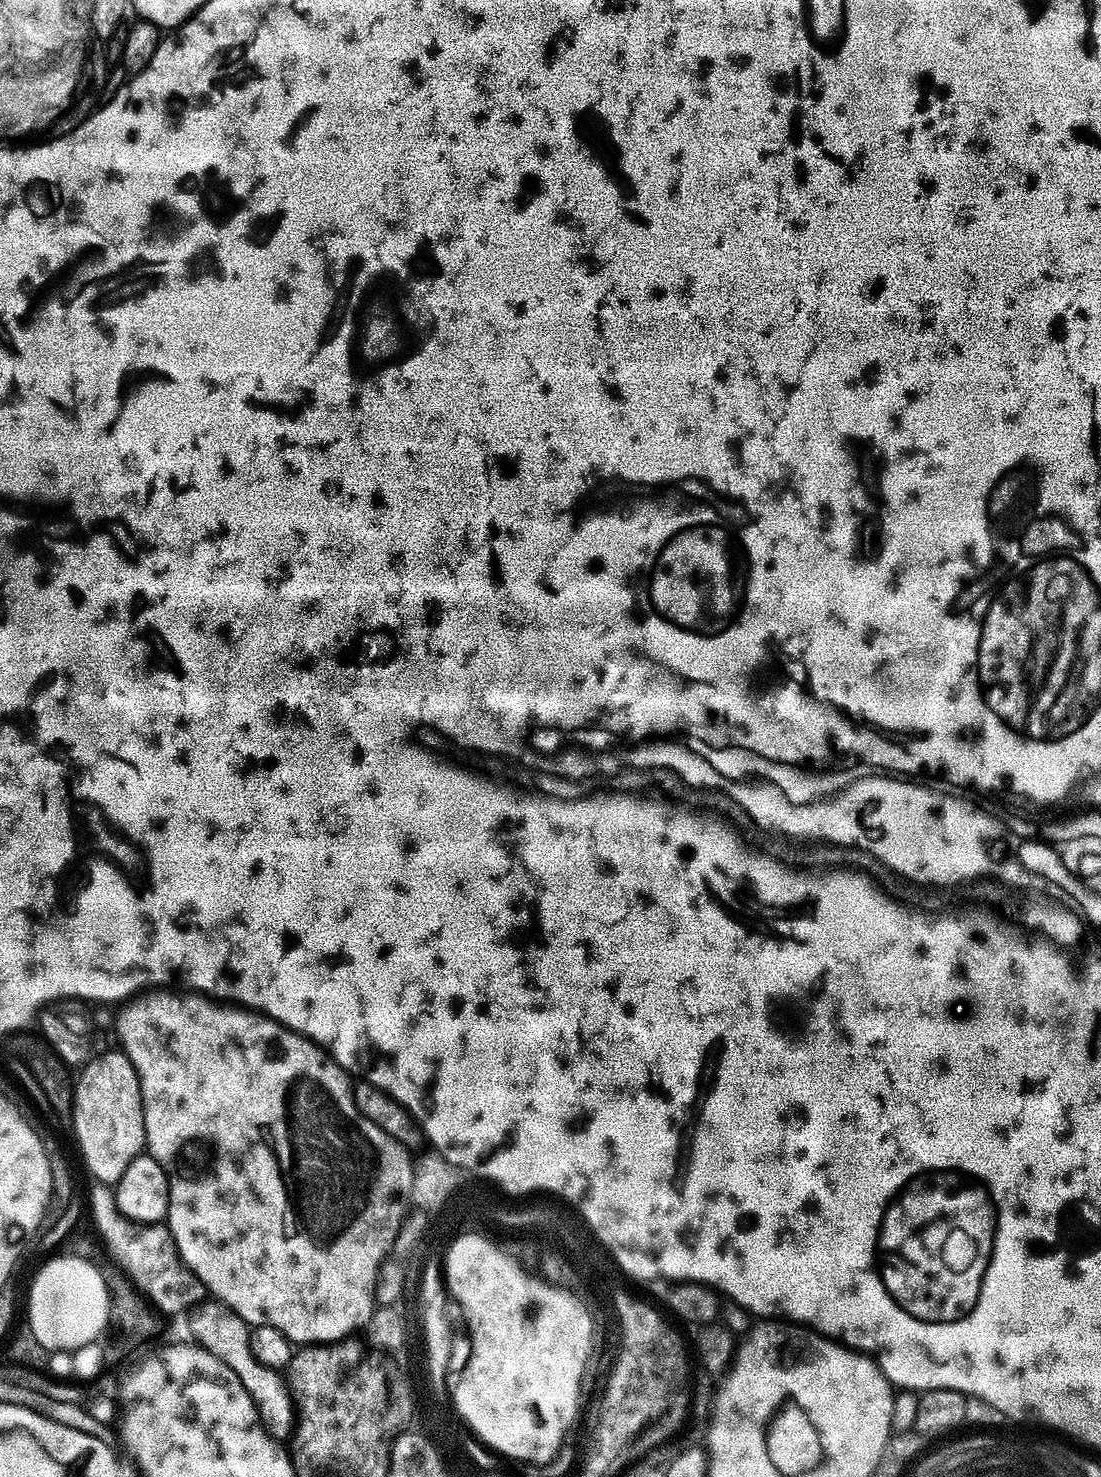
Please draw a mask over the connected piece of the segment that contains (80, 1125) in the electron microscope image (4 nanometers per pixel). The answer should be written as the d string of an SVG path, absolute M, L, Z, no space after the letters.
M123 1050L93 1055L79 1072L74 1080L76 1093L70 1121L70 1127L76 1131L75 1147L85 1156L84 1168L93 1176L91 1179L114 1186L126 1174L126 1166L146 1148L140 1076Z

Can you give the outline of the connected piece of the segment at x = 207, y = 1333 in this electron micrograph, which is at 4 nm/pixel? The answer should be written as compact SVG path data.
M215 1298L205 1299L203 1304L196 1305L191 1309L188 1318L188 1328L192 1331L191 1339L210 1354L214 1354L214 1358L226 1362L226 1366L230 1366L230 1370L238 1374L238 1382L246 1386L246 1394L250 1394L264 1429L275 1440L291 1441L298 1421L298 1407L294 1393L287 1379L277 1369L260 1362L254 1356L254 1350L250 1350L252 1328L248 1323Z

